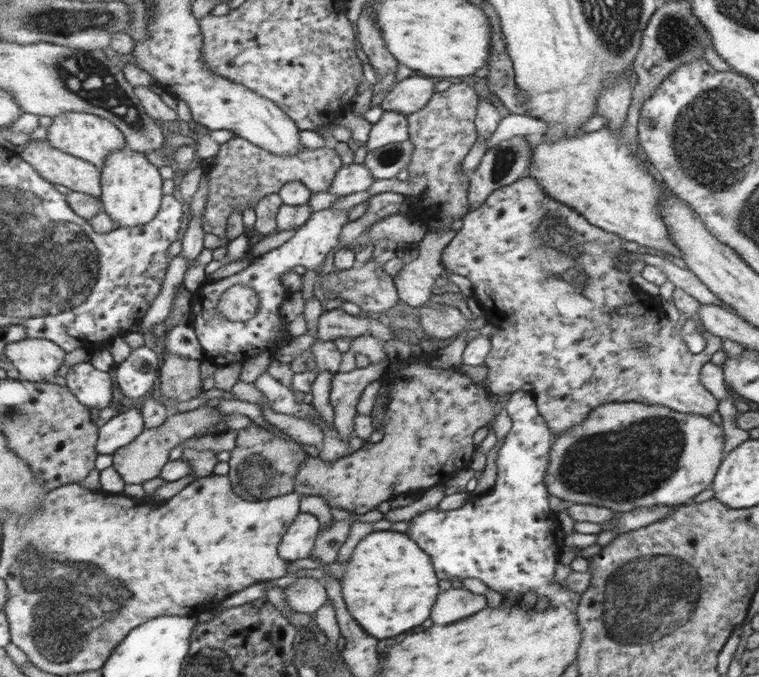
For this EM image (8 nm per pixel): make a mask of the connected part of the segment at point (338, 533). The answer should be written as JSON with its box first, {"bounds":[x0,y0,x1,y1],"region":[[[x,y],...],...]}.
{"bounds":[313,520,351,564],"region":[[[336,520],[328,529],[321,529],[313,557],[317,557],[322,564],[335,562],[339,548],[349,540],[349,534],[351,534],[351,522],[345,520]]]}

